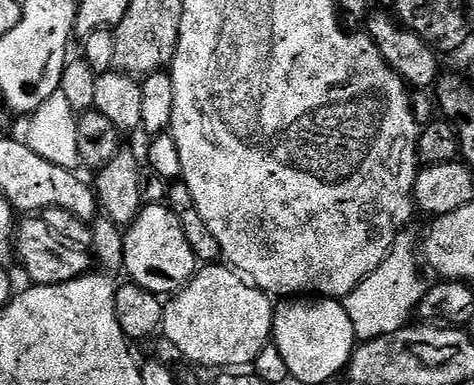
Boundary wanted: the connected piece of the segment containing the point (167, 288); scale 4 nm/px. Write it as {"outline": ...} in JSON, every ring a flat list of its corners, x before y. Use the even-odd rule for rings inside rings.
{"outline":[[147,204,125,230,122,239,122,260,131,282,149,293,173,295,190,282,199,268,198,256,188,247,184,227,174,210,165,204]]}

